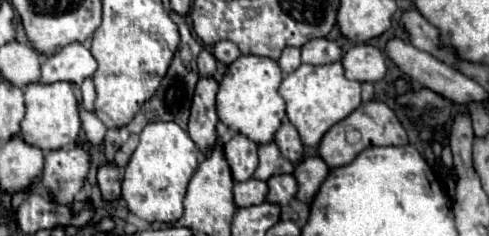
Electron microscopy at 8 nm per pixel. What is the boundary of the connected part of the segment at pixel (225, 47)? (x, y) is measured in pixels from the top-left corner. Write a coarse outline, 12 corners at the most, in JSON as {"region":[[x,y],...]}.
{"region":[[232,41],[214,45],[214,57],[230,65],[240,57],[240,49]]}

